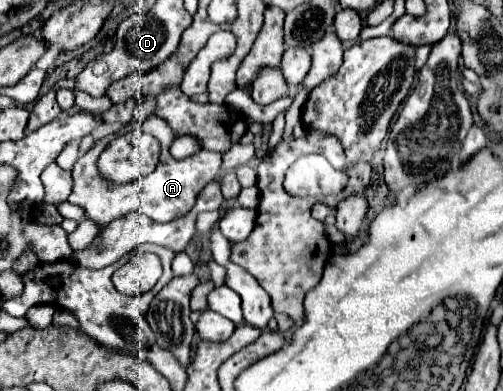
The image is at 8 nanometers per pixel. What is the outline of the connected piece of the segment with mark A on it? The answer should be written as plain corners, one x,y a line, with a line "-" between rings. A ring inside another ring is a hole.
150,116
148,120
144,120
140,124
140,128
144,132
150,132
152,136
156,136
160,140
162,146
162,154
160,154
160,162
158,168
146,176
140,178
138,182
132,182
130,186
106,186
104,182
98,180
98,172
96,172
96,160
100,156
100,152
110,144
110,140
114,140
116,134
106,136
102,140
98,140
84,156
78,158
78,162
72,168
72,178
74,178
74,188
70,194
70,202
76,206
82,206
86,212
86,218
92,220
96,226
106,226
116,218
122,218
134,210
144,212
148,218
152,218
154,222
170,222
174,218
180,218
184,214
188,214
192,210
192,206
196,204
198,194
204,190
204,186
214,180
222,168
222,154
218,152
208,152
208,150
200,150
198,154
192,154
184,160
174,160
168,152
170,142
174,140
174,132
166,126
166,122
158,116

